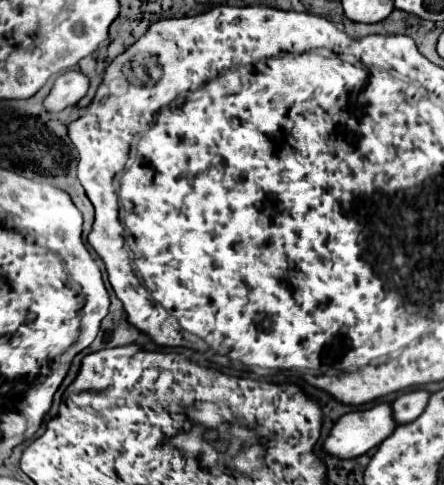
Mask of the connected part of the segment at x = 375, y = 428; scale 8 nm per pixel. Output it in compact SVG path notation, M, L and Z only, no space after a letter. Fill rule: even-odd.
M388 403L374 405L366 411L352 411L352 413L342 415L334 423L332 431L328 433L328 437L322 443L322 451L336 459L354 459L354 457L360 457L360 455L368 453L370 449L378 447L388 435L392 435L394 429L396 427L392 427L392 407Z

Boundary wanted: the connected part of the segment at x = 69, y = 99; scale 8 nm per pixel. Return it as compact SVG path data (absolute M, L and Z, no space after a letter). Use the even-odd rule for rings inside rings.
M66 71L58 75L52 91L44 99L44 109L48 113L60 113L62 109L76 105L88 91L88 77L80 71Z

